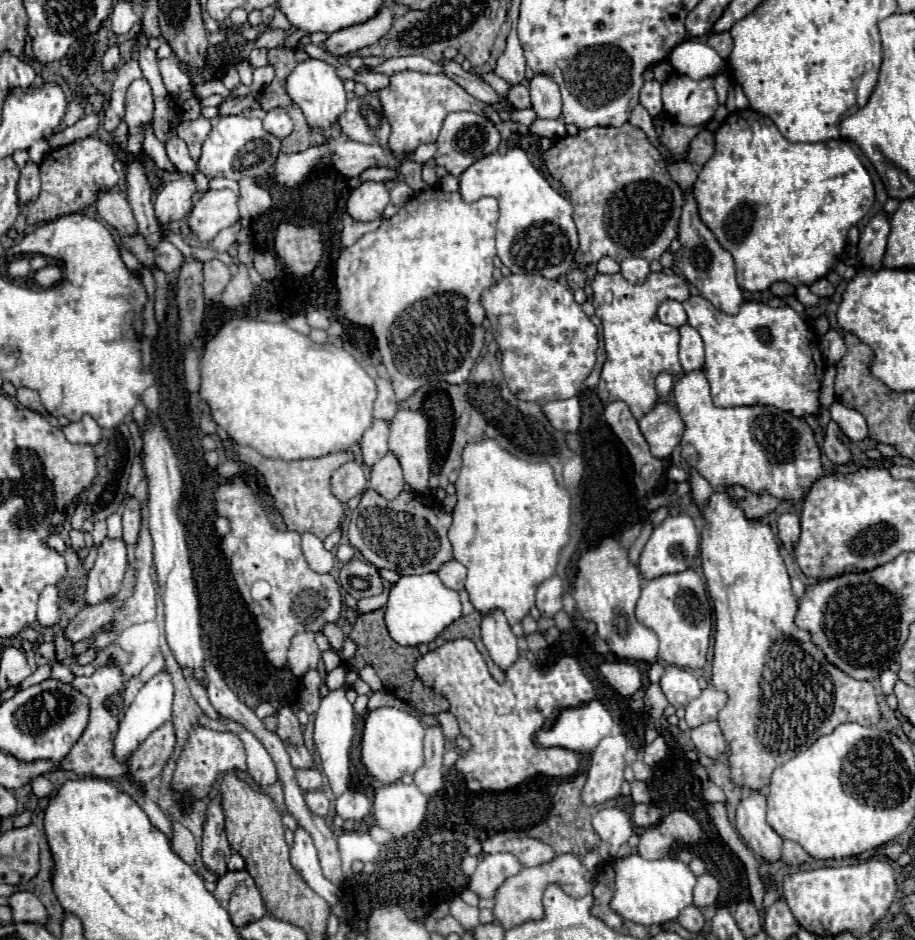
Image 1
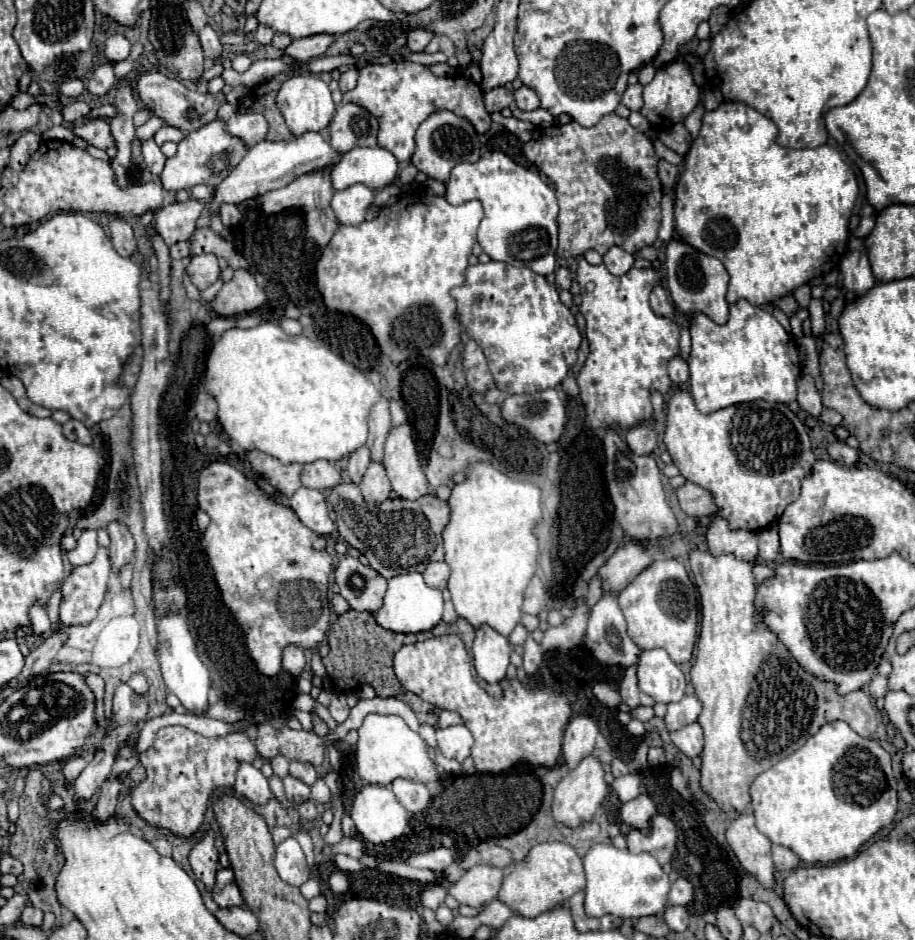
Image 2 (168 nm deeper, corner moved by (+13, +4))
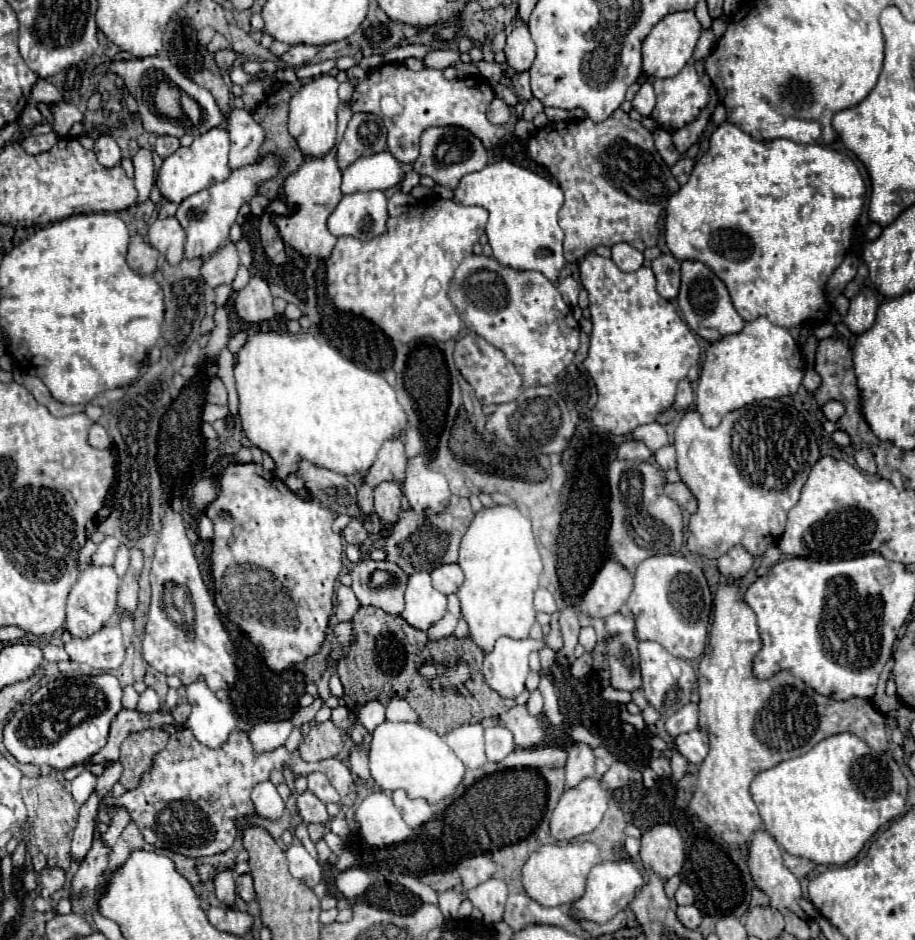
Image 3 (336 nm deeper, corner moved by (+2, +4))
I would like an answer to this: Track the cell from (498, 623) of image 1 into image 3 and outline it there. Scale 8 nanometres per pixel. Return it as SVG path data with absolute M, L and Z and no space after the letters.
M499 638L495 648L485 654L483 676L485 682L503 698L517 698L525 688L529 672L529 654L537 648L537 640Z

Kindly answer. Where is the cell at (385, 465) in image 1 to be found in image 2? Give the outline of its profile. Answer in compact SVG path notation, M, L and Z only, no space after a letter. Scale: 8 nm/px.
M372 462L368 466L364 480L360 482L360 490L368 504L382 504L390 496L390 480L382 464Z

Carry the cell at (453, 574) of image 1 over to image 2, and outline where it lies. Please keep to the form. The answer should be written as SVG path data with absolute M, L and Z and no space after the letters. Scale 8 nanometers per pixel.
M430 562L424 570L424 582L432 588L444 590L450 578L450 566L446 562Z

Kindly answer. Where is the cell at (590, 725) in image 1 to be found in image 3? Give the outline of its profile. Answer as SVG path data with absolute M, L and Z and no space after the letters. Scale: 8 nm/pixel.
M577 742L573 748L569 748L569 758L565 764L567 770L567 786L579 784L583 776L593 776L595 774L595 754L589 744Z

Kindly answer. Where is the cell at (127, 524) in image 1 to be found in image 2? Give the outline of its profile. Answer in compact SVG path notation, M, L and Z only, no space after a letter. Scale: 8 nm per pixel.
M112 522L108 526L108 534L110 534L110 562L112 562L112 570L120 572L120 568L124 564L134 562L134 540L130 530L124 524Z

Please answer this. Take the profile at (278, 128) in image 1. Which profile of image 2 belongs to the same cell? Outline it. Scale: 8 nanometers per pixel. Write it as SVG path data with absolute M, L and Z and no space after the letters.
M230 104L220 106L218 120L224 122L224 128L230 136L244 140L244 144L248 148L262 142L266 138L266 132L268 132L268 122L264 120L262 114L254 114L254 112L242 114L238 110L232 110Z

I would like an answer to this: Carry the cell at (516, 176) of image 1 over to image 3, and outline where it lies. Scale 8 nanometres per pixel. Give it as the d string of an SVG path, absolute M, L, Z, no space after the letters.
M509 160L487 164L483 170L465 174L455 188L453 200L463 206L483 206L489 210L487 238L493 248L493 258L515 270L537 270L551 282L557 282L565 266L563 230L557 214L563 206L563 192L551 180Z

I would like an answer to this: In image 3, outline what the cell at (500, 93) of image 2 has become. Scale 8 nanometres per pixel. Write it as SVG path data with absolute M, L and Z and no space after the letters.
M495 98L495 100L489 104L487 118L489 118L493 124L505 124L505 122L509 120L509 106L505 104L505 100Z

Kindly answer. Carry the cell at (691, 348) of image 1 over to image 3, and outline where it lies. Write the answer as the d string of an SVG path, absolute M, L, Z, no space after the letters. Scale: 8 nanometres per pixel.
M689 378L679 382L675 402L677 402L677 410L685 410L685 408L689 408L693 404L693 386L691 386Z

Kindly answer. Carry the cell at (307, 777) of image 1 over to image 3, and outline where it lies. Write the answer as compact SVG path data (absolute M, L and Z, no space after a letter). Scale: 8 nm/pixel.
M309 790L297 794L297 808L305 822L327 822L329 820L325 804Z

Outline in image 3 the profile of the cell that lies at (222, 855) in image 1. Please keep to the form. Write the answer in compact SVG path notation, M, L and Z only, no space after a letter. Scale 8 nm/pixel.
M217 870L213 874L213 884L215 884L215 896L219 898L219 902L225 906L231 906L235 900L233 872L231 870Z

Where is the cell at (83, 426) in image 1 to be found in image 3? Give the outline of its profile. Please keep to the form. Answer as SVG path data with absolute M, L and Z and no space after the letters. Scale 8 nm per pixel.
M93 424L89 428L89 444L93 448L109 448L111 446L111 438L101 424Z

